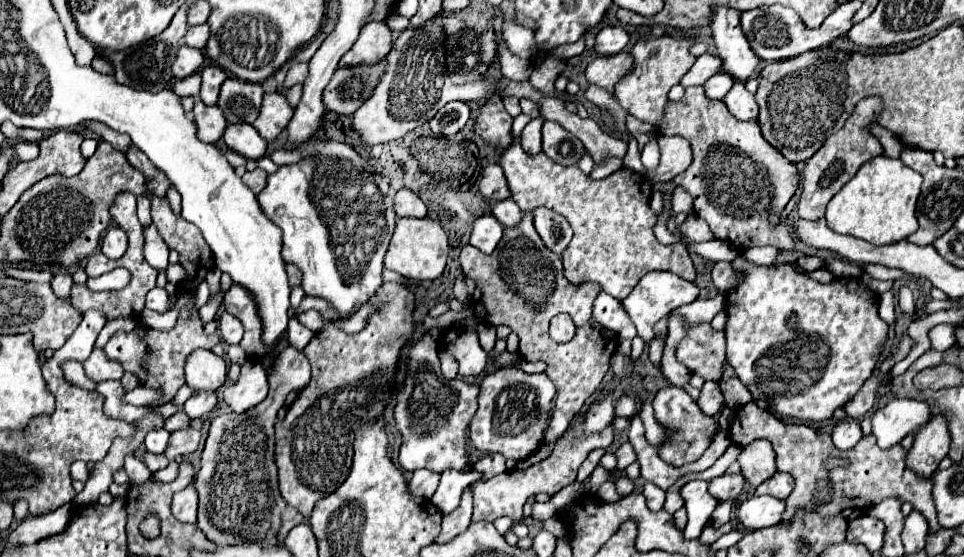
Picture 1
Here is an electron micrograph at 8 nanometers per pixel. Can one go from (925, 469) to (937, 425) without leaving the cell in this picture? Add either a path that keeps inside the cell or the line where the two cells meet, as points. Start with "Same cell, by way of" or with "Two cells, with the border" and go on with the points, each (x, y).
Same cell, by way of (920, 467)

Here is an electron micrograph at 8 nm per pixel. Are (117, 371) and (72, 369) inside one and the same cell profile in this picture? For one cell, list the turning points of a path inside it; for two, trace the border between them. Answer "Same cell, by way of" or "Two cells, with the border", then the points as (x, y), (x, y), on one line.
Two cells, with the border (83, 364), (83, 367), (85, 369), (85, 375), (87, 375), (89, 379), (92, 379), (93, 381), (98, 383)

